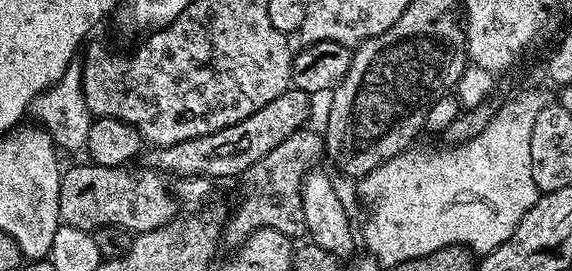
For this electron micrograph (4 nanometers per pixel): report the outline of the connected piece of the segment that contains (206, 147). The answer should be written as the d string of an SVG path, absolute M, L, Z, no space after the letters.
M292 86L261 110L233 126L223 127L213 134L205 134L199 138L186 139L173 146L150 149L148 165L159 171L171 171L181 176L201 176L210 180L240 177L247 172L249 166L263 158L275 146L279 146L289 134L298 132L308 123L311 110L309 100L311 98L308 93Z

